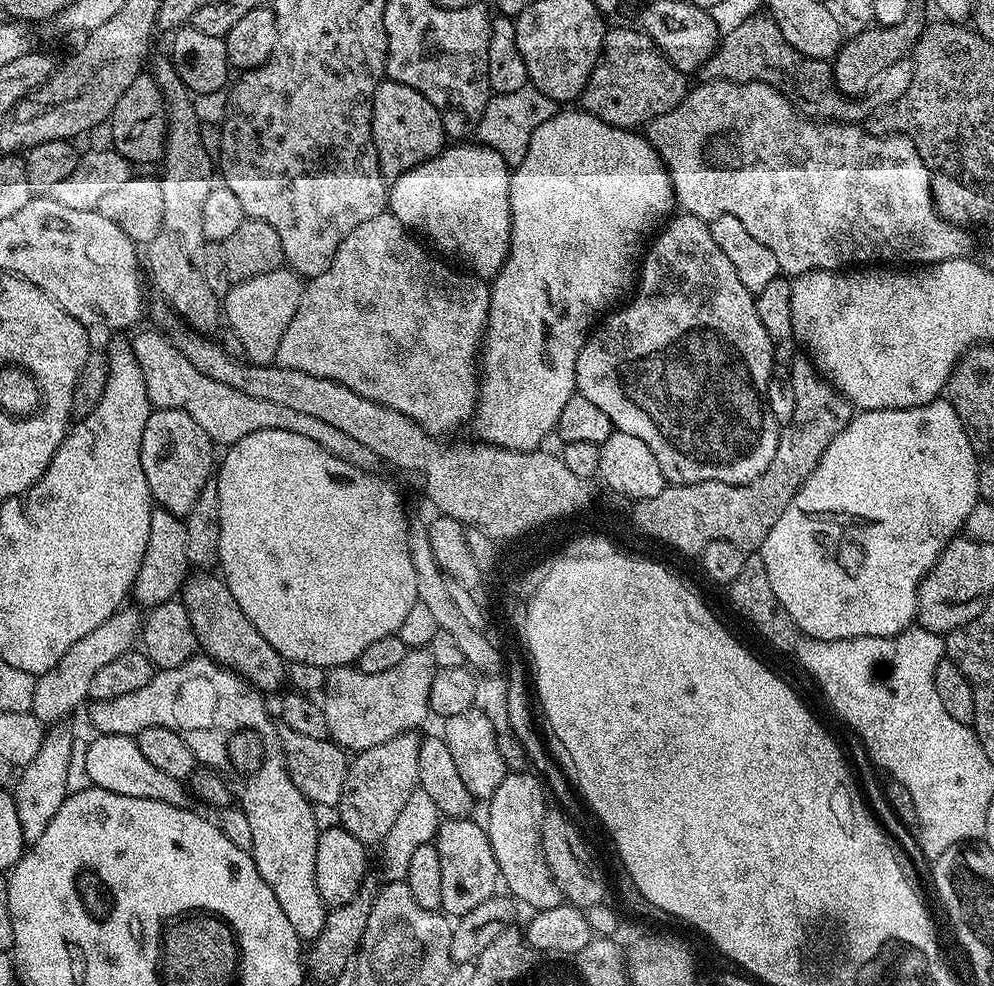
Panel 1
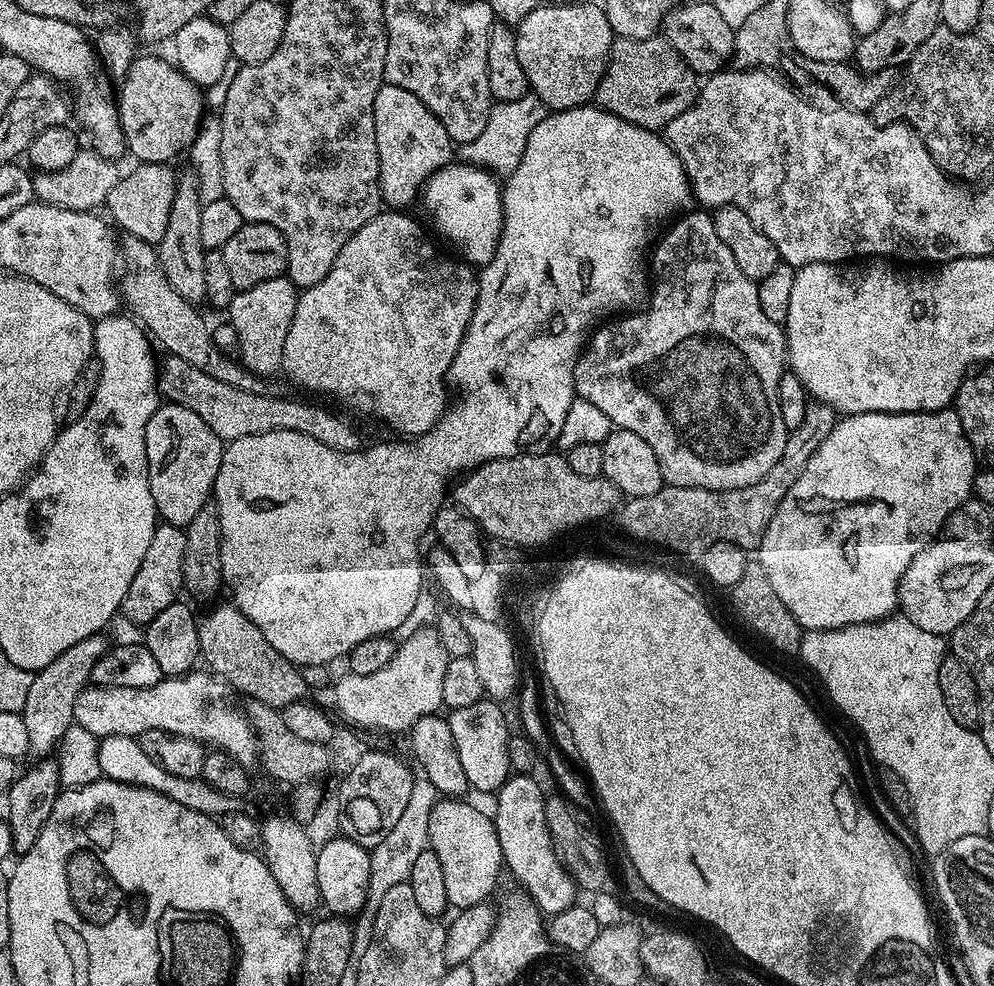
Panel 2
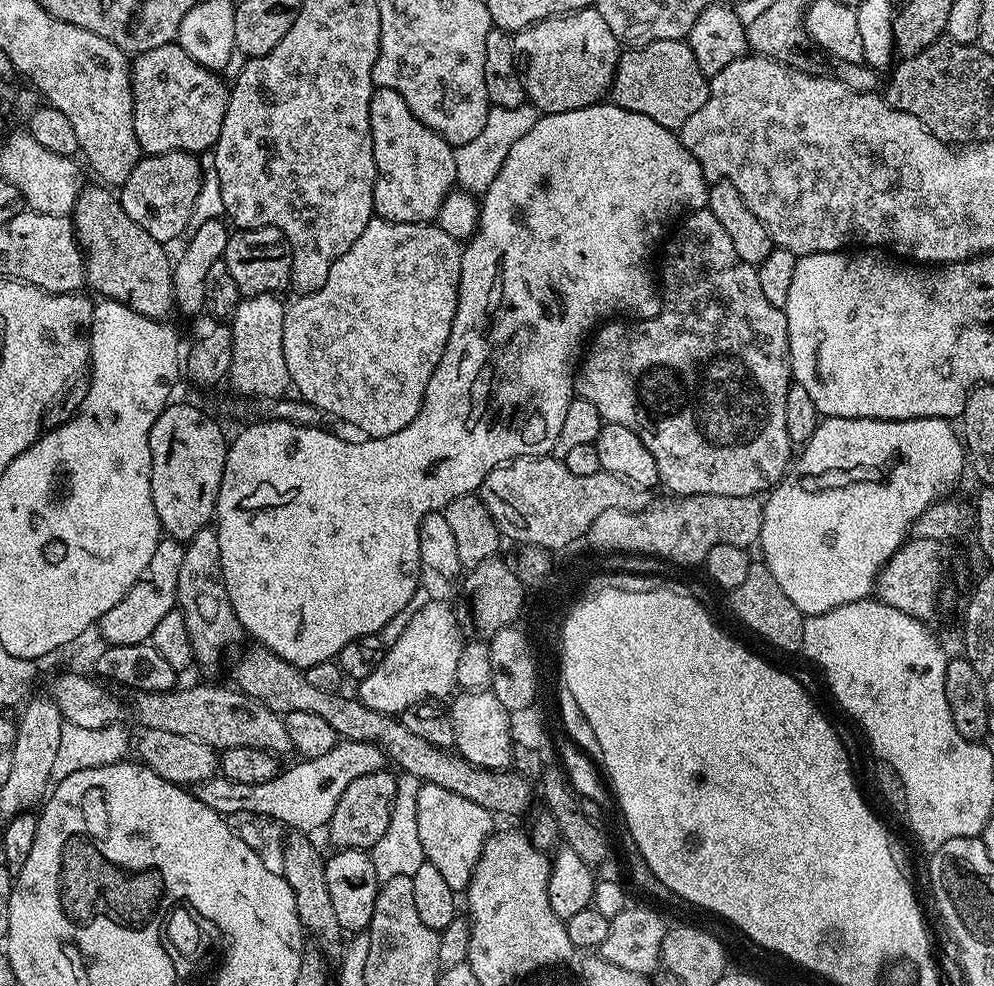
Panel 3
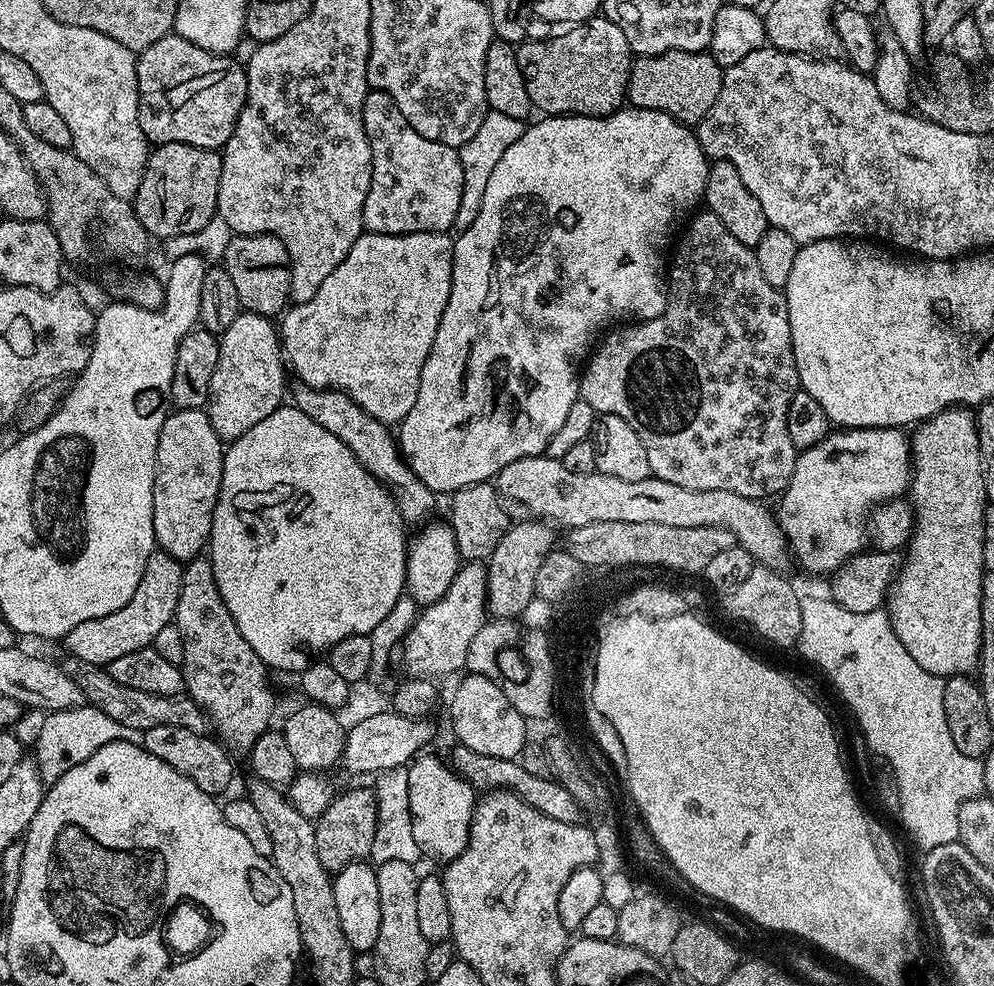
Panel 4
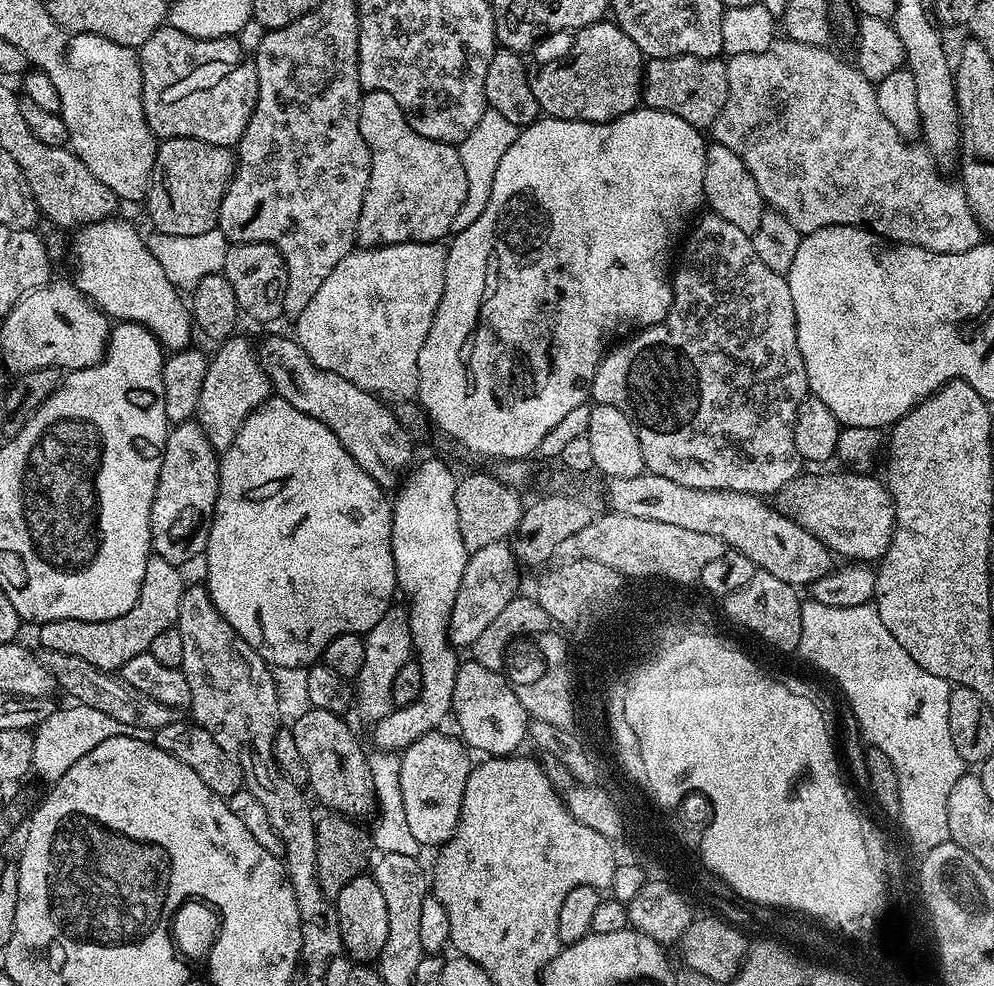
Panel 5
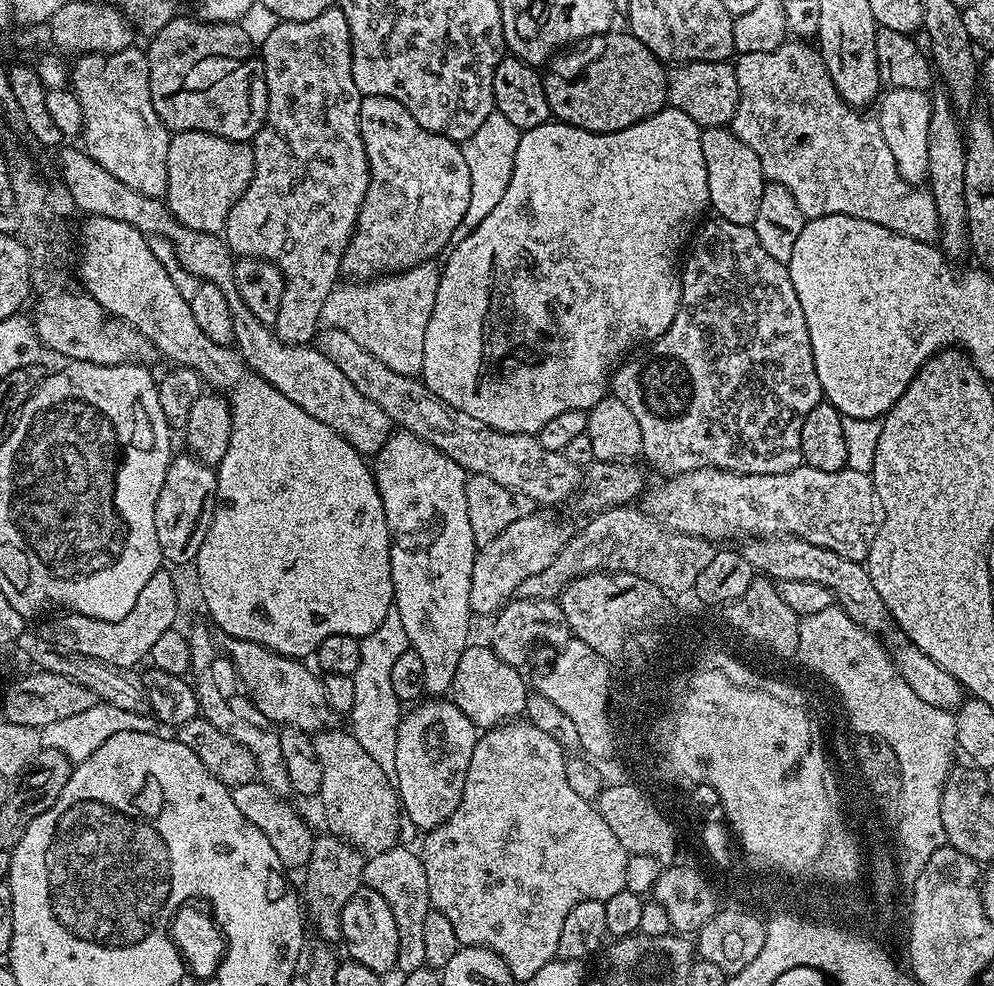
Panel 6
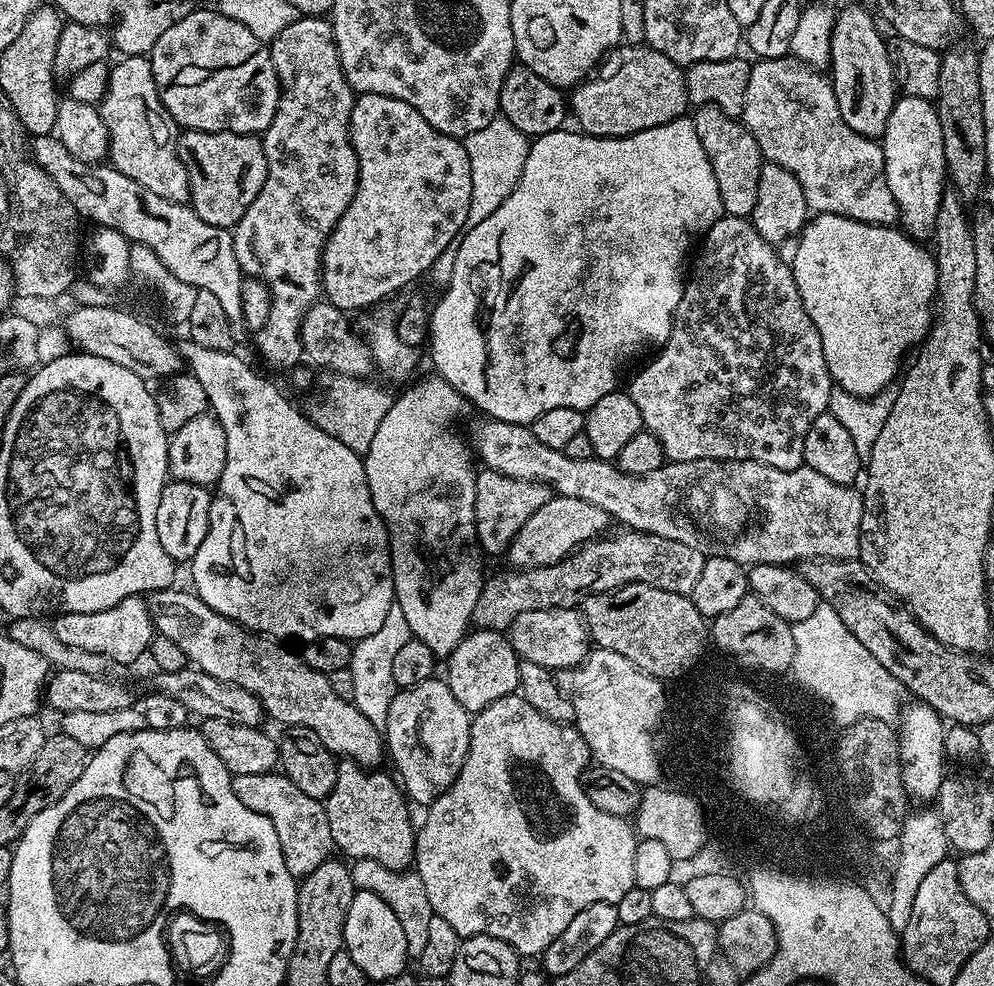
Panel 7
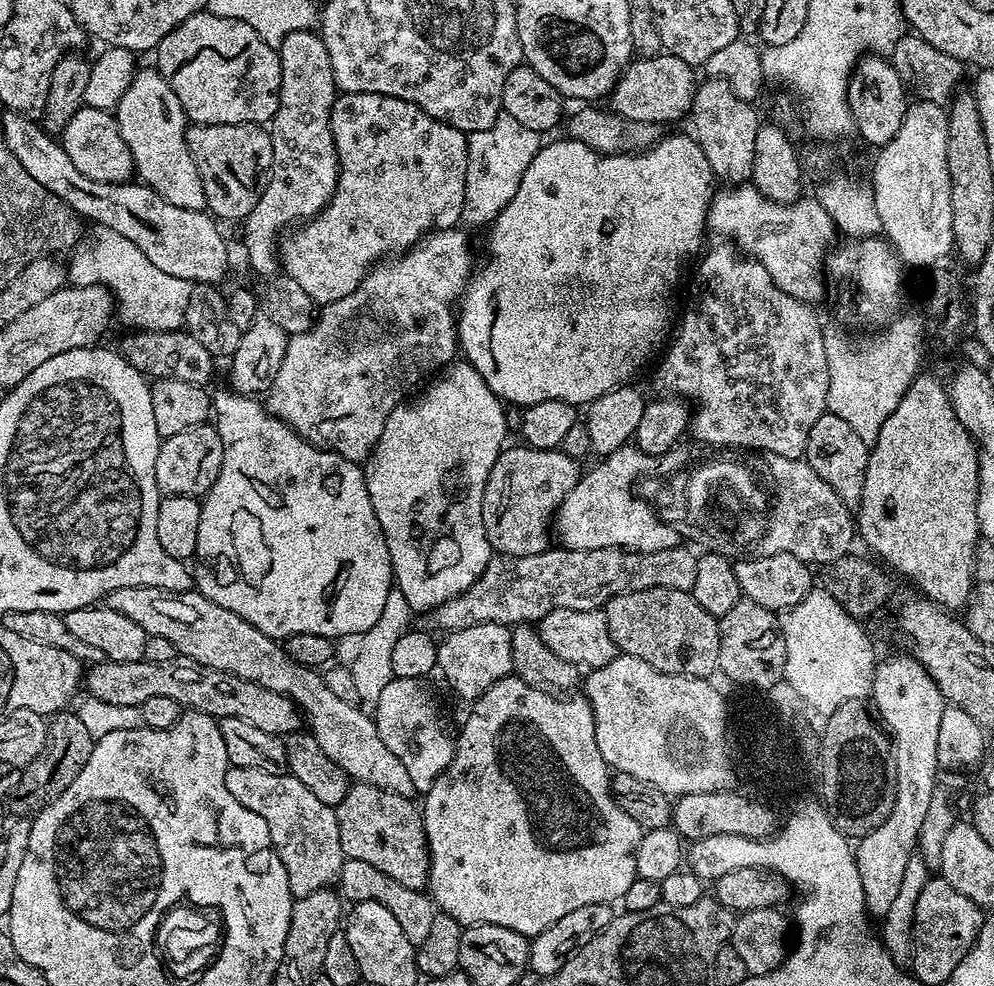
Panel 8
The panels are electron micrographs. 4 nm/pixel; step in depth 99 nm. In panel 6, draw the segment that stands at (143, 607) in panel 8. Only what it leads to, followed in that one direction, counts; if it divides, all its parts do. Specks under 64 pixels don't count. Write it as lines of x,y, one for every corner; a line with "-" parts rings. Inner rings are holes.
229,639
227,643
226,655
236,667
245,693
273,724
315,734
325,731
333,723
334,713
330,702
326,702
323,679
311,667
308,669
304,665
307,663
278,654
258,642

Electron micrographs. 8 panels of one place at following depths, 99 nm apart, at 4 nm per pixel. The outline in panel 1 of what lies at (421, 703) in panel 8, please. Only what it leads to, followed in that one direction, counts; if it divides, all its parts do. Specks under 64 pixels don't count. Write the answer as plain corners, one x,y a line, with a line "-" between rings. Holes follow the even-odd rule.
448,818
436,831
435,845
442,862
442,902
440,908
449,917
465,916
474,906
482,906
498,888
500,871
494,850
488,841
483,823
475,824
472,818

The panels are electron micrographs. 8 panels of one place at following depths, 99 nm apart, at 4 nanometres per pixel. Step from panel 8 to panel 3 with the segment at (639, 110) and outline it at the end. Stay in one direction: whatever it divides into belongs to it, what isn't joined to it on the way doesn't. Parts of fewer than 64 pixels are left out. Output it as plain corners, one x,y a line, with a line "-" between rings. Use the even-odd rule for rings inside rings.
595,6
579,8
576,12
553,16
547,20
538,20
532,27
515,33
512,36
512,45
524,83
524,95
544,114
582,110
591,104
601,103
609,95
622,51
619,38
614,30
610,30
610,26
606,26
606,21
602,19
602,14
598,14

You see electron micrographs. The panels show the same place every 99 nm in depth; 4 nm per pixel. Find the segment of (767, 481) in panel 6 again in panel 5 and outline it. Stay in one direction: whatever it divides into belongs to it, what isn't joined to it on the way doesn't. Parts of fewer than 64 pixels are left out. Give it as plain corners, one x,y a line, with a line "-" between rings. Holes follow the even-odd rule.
851,470
828,472
825,476
807,476
801,474
790,481
782,493
782,511
785,516
791,516
798,526
802,526
814,538
828,547
829,552
840,558
847,558
852,562
876,562
886,554
892,541
892,531
896,525
896,511
892,495
887,487
875,480
872,474
861,474

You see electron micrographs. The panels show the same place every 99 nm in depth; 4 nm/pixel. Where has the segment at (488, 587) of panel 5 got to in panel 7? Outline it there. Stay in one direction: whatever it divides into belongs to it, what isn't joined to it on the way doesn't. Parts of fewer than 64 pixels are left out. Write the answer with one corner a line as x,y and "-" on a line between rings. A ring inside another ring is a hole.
553,495
552,499
546,502
546,506
542,506
542,510
534,510
526,526
522,526
520,533
512,539
506,559
516,570
553,564
571,556
581,544
595,540
609,527
607,524
610,524
610,517
606,514
606,510
590,502
584,502
582,498

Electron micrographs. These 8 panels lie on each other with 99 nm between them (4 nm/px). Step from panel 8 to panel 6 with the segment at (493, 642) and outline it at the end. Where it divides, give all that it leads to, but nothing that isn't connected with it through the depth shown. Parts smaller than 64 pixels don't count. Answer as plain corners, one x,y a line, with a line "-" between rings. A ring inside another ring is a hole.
469,643
468,648
458,661
458,670
454,674
451,699
474,722
478,730
497,728
509,720
523,717
524,707
528,704
528,688
524,685
521,669
510,666
498,658
498,654
487,643

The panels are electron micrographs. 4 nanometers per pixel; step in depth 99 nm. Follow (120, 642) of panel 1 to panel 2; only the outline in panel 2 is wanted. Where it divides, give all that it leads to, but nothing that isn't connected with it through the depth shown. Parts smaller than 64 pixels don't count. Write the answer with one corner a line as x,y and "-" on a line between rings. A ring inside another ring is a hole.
97,634
90,638
82,638
82,642
74,642
70,650
58,654
58,658
50,662
50,666
41,668
33,675
22,713
26,722
29,753
37,752
37,757
44,758
57,751
62,734
66,734
68,727
74,723
74,702
80,691
89,687
94,662
102,658
106,651
104,638
103,635

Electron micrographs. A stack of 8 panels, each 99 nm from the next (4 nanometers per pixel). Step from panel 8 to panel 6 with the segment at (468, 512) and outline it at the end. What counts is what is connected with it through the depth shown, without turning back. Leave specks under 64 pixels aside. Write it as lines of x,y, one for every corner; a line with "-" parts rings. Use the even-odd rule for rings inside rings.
396,430
374,457
374,475
386,514
388,534
392,537
390,570
394,611
402,618
409,649
422,658
426,673
425,693
429,697
440,698
452,691
458,661
470,643
468,627
474,621
470,606
470,578
474,574
478,546
474,542
474,530
470,530
470,514
466,510
469,473
458,466
458,462
430,446
430,442
412,432

